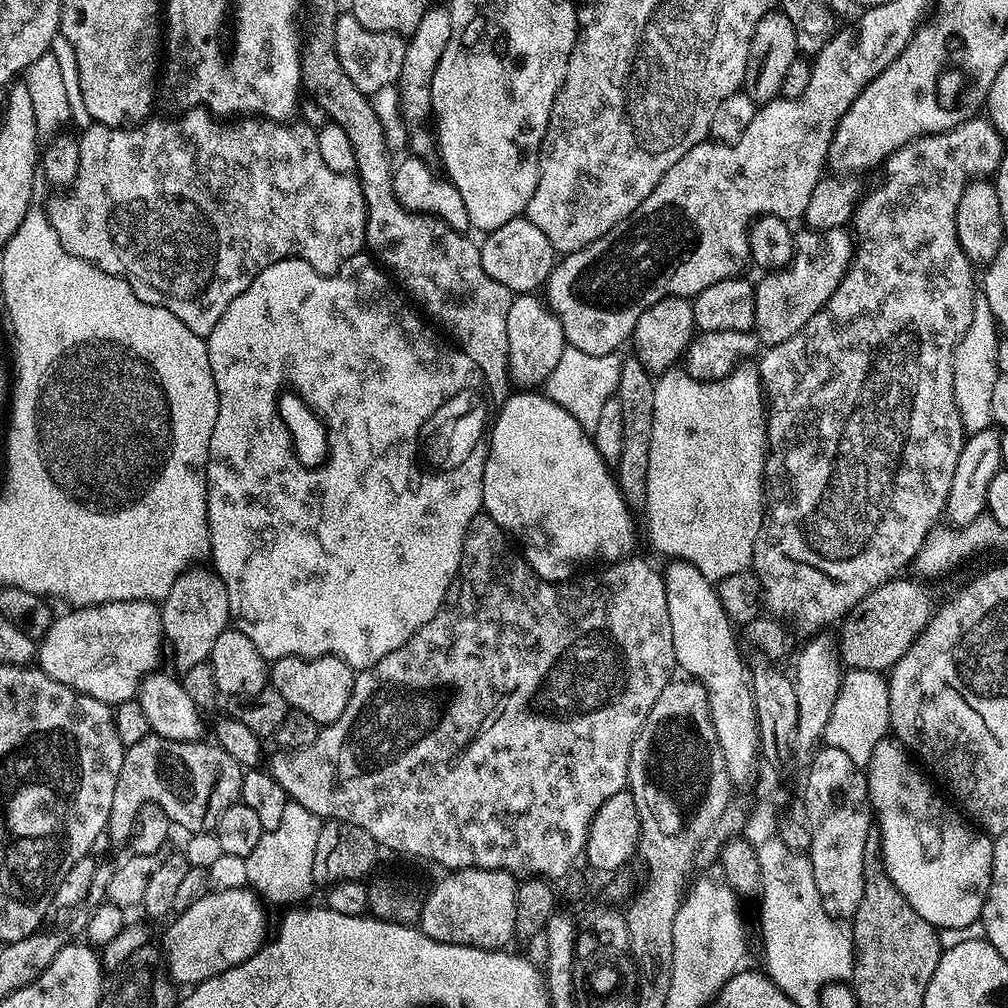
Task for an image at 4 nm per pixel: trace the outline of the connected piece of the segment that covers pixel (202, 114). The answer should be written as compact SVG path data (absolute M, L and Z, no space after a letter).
M203 106L189 108L183 114L185 116L176 116L173 120L148 118L135 126L118 128L92 122L79 133L78 174L65 191L69 192L65 196L54 197L48 208L46 207L48 222L58 234L67 252L83 260L89 260L103 272L123 276L134 290L134 294L142 298L142 302L150 302L170 310L174 318L190 326L194 334L205 338L212 333L214 326L218 326L218 318L226 314L226 306L230 306L230 302L234 302L234 298L238 298L238 294L242 294L242 290L246 290L246 286L250 286L250 282L254 282L254 278L262 270L266 270L266 266L274 266L274 262L283 260L304 260L315 272L335 274L351 256L361 255L365 247L367 210L362 186L355 175L338 174L322 162L315 127L263 118L236 118L231 122L221 122Z

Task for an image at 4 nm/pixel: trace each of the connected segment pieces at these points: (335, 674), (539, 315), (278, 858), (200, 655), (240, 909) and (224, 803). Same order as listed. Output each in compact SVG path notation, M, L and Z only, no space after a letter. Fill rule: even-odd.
M287 656L273 660L270 664L270 684L282 698L286 698L289 709L302 714L310 714L314 722L321 726L333 724L346 710L352 693L354 669L336 656Z
M520 294L513 299L510 314L506 314L506 342L508 343L508 378L517 389L536 390L547 381L548 375L558 366L562 350L566 347L564 331L555 315L536 294Z
M289 802L274 831L265 832L258 846L245 857L249 885L263 898L276 904L292 906L303 903L315 889L313 880L316 835L315 817L300 804ZM315 823L315 824L314 824Z
M189 566L185 568L184 573L174 582L174 586L170 586L168 597L159 605L164 634L170 641L170 648L171 644L173 648L172 660L176 663L177 668L175 671L180 674L190 670L190 666L198 666L205 663L208 655L214 650L214 638L218 638L218 634L222 634L230 624L228 595L226 594L226 586L222 582L222 578L211 567L200 567Z
M251 887L209 890L188 910L179 913L162 943L169 977L177 985L195 986L246 962L246 958L264 947L269 935L268 920L260 904L264 905L261 897Z
M150 734L142 742L134 742L134 746L125 748L122 758L122 770L118 770L118 786L114 786L114 803L110 806L110 818L106 829L107 839L116 844L127 845L132 838L132 827L138 810L146 804L157 804L177 829L185 828L185 833L211 832L215 829L218 818L232 804L240 800L240 787L244 772L226 750L222 750L215 742L182 742L167 740L161 736Z

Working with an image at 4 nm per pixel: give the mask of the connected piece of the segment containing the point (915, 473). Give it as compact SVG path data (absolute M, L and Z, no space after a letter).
M973 118L949 132L919 136L892 153L882 165L884 181L860 205L855 205L855 256L841 284L793 337L781 344L765 347L764 357L758 361L760 383L764 385L766 397L768 459L764 461L766 511L754 542L751 571L760 580L763 607L773 617L789 625L792 623L804 638L817 635L827 624L835 625L843 621L848 611L858 606L866 594L887 580L897 579L903 573L900 571L915 561L922 542L926 542L930 530L937 527L939 520L936 519L945 515L948 495L954 482L954 470L958 466L958 454L962 454L966 439L962 418L954 402L952 352L962 334L966 334L966 326L970 326L970 318L974 314L974 294L978 290L977 277L976 280L972 277L973 261L969 260L958 242L956 207L969 179L995 173L1005 150L1005 137L996 131L996 127L986 118Z

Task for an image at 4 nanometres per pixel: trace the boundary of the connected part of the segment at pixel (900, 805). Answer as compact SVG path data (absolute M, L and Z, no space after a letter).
M885 738L874 746L873 756L866 767L870 808L875 823L878 826L880 823L878 839L884 868L906 902L910 902L910 906L914 906L918 915L926 918L926 922L930 922L933 928L941 930L969 926L981 919L990 890L993 837L969 823L947 799L939 800L932 789L933 781L927 775L924 777L912 765L911 759L913 757L908 749L899 740Z

